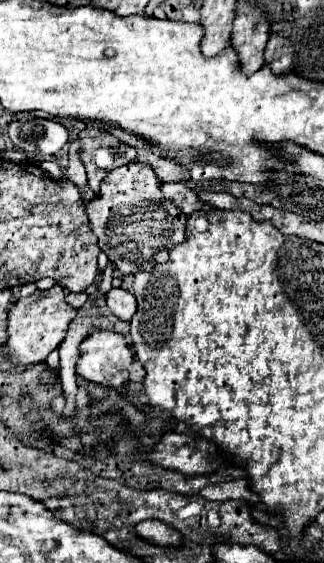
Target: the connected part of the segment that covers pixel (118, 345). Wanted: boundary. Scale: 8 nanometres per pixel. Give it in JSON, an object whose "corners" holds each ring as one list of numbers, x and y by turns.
{"corners":[[96,330,80,344,76,374,100,386,122,388,128,382,130,364,132,350,124,336,110,330]]}

